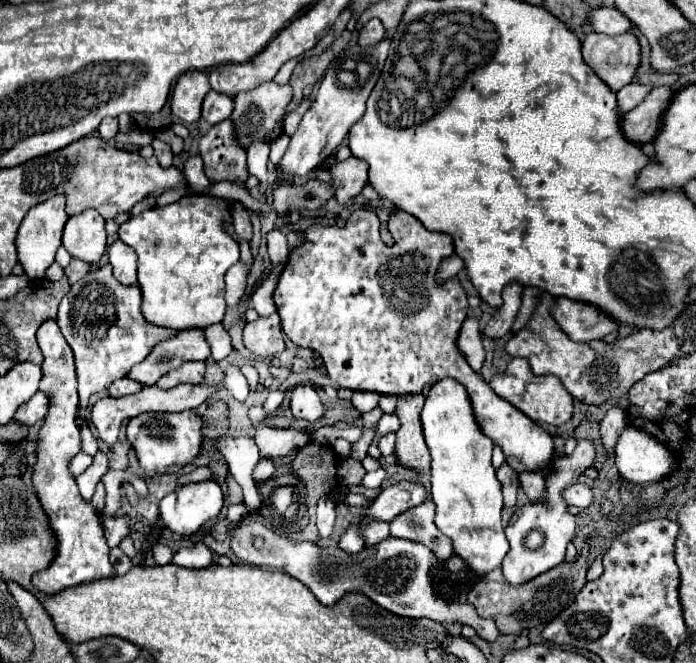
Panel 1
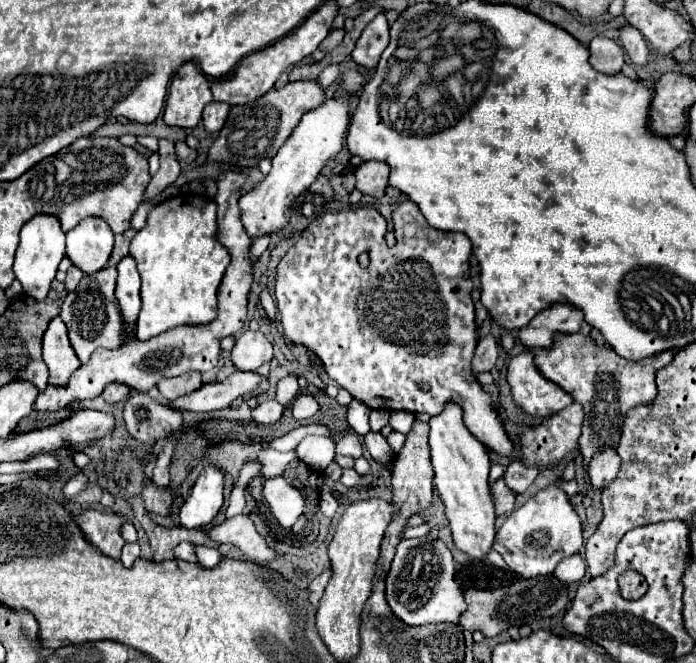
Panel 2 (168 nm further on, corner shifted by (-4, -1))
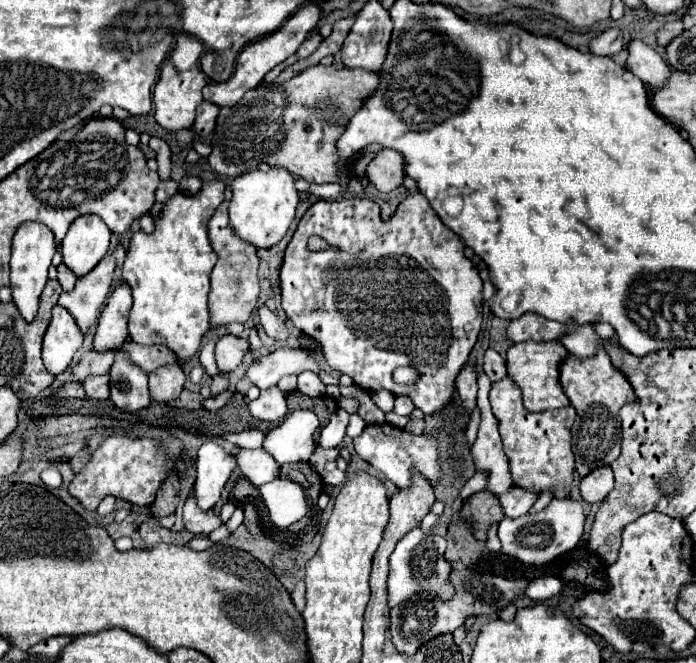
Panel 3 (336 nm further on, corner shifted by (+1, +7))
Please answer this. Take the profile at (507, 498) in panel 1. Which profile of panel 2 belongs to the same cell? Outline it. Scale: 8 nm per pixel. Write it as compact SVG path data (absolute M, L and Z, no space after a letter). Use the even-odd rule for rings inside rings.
M503 478L495 480L495 482L491 484L491 488L493 488L493 498L495 498L495 512L497 512L497 516L503 516L503 514L513 512L513 508L515 508L515 496L517 496L517 494L515 494L511 488L507 488L505 480L503 480Z

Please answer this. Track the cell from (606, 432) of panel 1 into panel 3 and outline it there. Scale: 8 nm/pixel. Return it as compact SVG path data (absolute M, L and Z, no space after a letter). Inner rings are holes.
M610 466L596 468L594 472L590 472L580 482L582 500L588 502L588 504L602 502L612 492L612 488L614 488L614 474L612 474L612 468Z

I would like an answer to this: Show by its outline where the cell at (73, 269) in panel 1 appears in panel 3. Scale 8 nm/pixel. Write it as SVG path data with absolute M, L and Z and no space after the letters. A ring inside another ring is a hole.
M64 264L58 266L58 282L60 282L60 286L62 286L64 292L70 292L70 290L74 288L76 280L78 280L78 278L76 278L76 274L74 274L72 270L68 270Z

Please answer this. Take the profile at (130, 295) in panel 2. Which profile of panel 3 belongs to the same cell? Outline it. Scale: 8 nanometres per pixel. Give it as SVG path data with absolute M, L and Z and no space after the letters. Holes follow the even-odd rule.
M122 282L112 292L106 308L100 314L92 350L110 352L110 350L118 350L126 342L130 308L132 308L132 290L126 282Z

